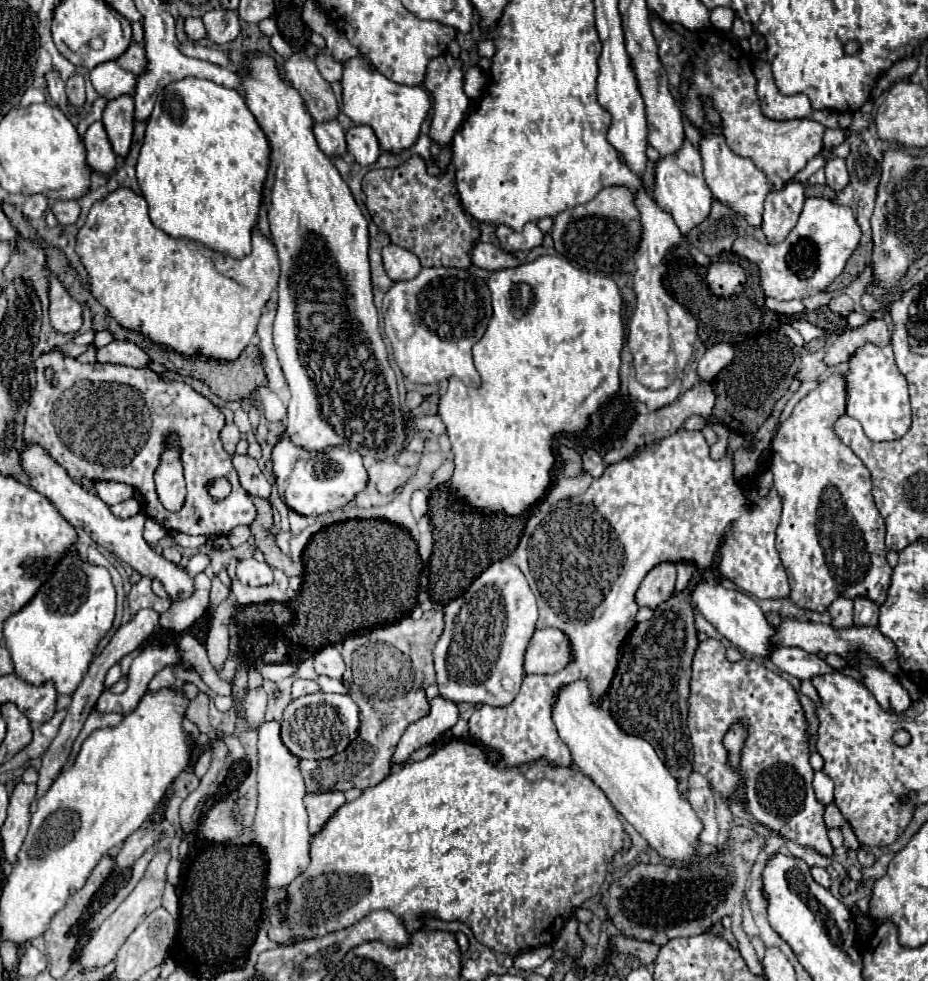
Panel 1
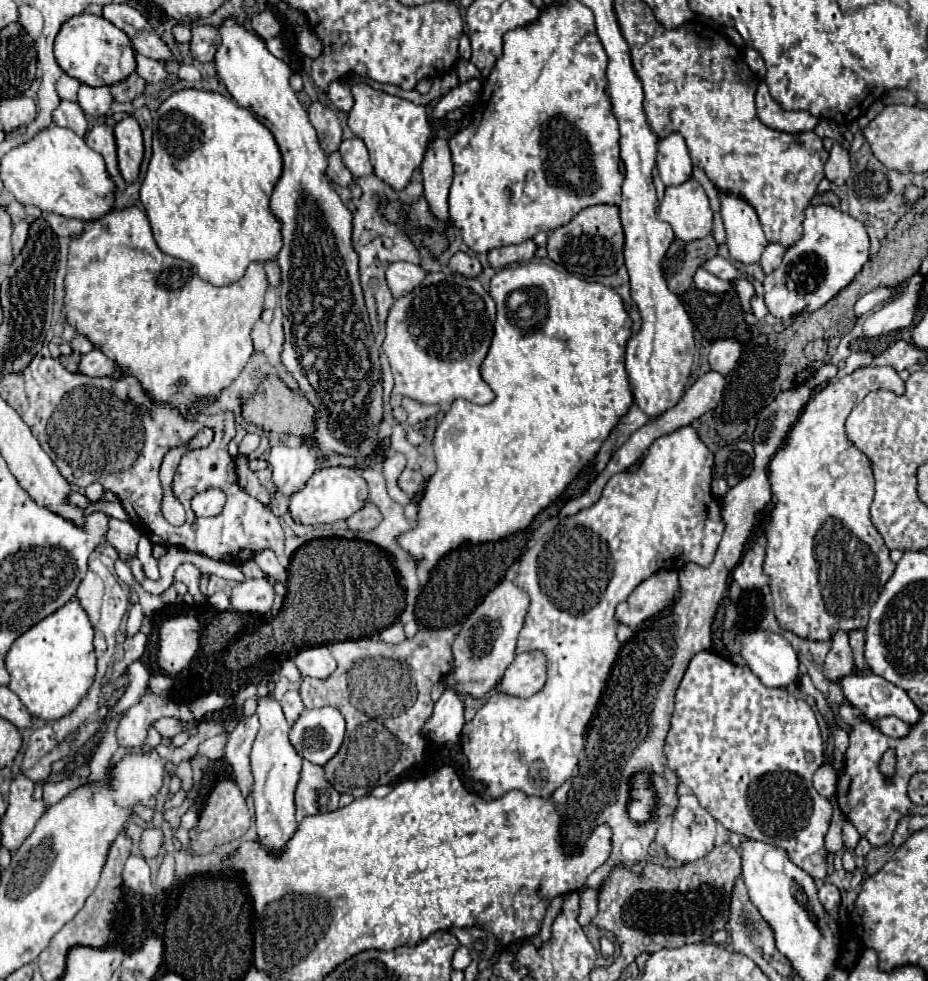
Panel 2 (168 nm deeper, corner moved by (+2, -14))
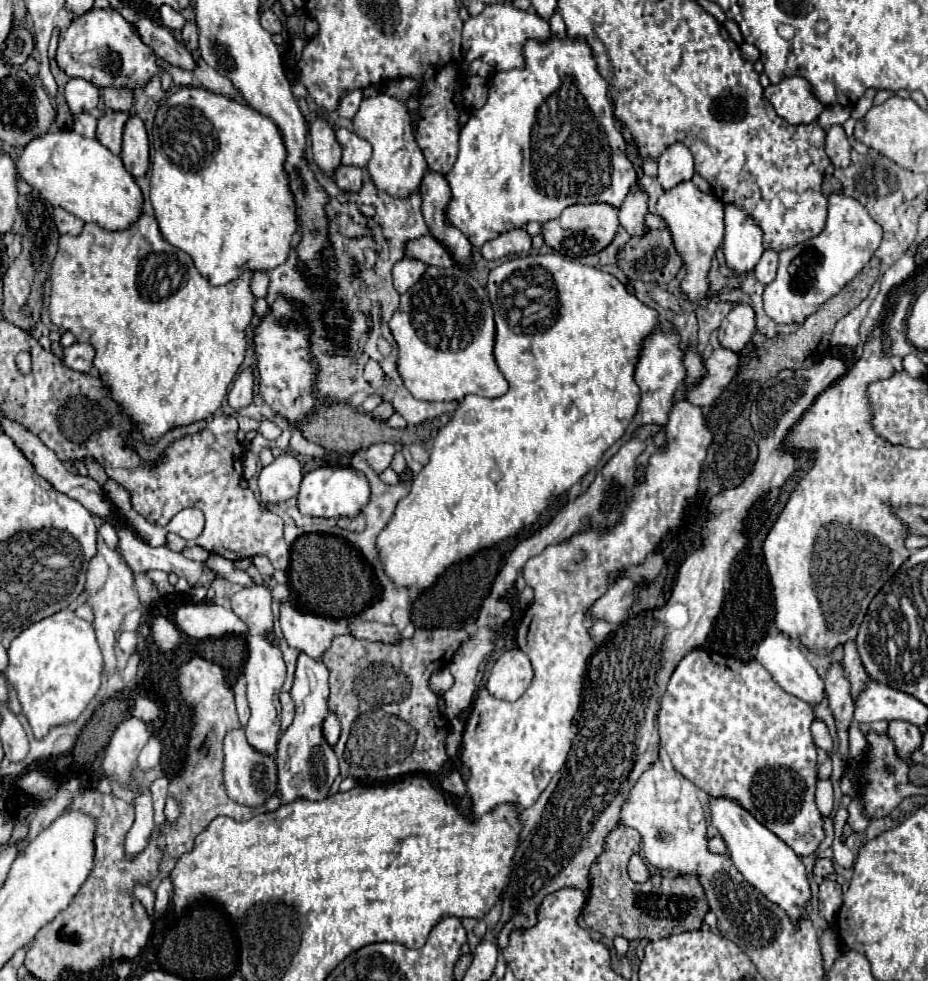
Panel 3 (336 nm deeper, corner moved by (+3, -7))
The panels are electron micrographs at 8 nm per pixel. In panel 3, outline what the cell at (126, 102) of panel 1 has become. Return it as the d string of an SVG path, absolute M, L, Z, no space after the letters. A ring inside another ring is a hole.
M133 115L125 125L121 159L133 177L143 177L149 169L149 139L143 121L137 115Z

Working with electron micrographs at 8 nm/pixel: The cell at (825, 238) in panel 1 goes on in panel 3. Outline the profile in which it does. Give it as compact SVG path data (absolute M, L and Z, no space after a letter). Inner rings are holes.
M841 193L829 195L829 217L827 217L825 229L817 237L779 253L777 279L773 283L769 283L763 293L765 313L775 323L799 323L801 325L809 315L813 315L819 309L819 305L823 305L827 299L837 295L869 263L869 259L877 251L881 239L883 239L883 229L869 217L867 209L857 199L841 197Z

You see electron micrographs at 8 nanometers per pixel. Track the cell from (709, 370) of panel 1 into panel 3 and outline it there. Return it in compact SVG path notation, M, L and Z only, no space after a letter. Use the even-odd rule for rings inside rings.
M739 303L723 319L719 327L719 343L731 351L741 351L755 331L755 311L751 305Z

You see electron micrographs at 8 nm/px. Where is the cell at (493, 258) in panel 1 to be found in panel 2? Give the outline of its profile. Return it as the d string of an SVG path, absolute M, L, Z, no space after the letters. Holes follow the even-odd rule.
M464 252L454 254L454 256L450 258L448 266L450 266L450 270L460 272L460 274L464 274L464 276L468 276L468 278L478 278L478 276L482 274L482 264L480 264L480 260L478 260L476 256L470 256L470 254L464 254Z

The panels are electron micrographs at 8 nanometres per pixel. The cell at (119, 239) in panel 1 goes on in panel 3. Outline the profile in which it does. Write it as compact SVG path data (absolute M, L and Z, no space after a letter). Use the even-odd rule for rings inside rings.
M145 213L139 217L139 221L131 229L125 229L125 231L105 231L97 223L87 223L83 227L81 235L77 235L77 237L61 235L59 237L59 251L57 251L57 255L51 263L51 273L49 273L49 281L51 281L49 317L51 317L53 325L57 325L65 331L71 331L77 337L79 343L91 343L93 345L93 349L95 349L93 365L97 367L101 381L111 389L111 397L121 407L121 413L127 415L133 421L133 427L143 433L143 439L153 445L167 431L175 429L175 427L181 427L181 425L201 421L201 419L209 419L221 407L221 401L227 395L227 387L235 379L237 369L239 369L239 365L243 363L243 357L245 357L245 347L247 347L245 331L251 325L253 303L255 303L255 297L249 289L251 275L253 275L251 271L245 271L235 281L229 281L227 285L221 285L221 287L213 287L205 277L199 275L191 257L185 251L169 245L163 239L155 217L149 217Z

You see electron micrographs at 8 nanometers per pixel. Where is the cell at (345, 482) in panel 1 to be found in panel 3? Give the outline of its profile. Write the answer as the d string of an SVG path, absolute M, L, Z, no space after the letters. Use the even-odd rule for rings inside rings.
M321 467L303 477L297 499L299 511L307 517L355 517L369 503L369 483L361 471L355 471L351 467Z

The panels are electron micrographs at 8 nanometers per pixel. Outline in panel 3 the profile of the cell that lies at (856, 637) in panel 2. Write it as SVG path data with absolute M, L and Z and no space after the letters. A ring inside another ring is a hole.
M849 641L845 645L845 657L843 657L841 667L845 671L847 681L851 683L851 697L853 697L853 701L857 701L859 693L865 689L869 677L867 677L863 665L861 665L861 659L859 659L859 653L857 653L857 647L855 647L853 641Z

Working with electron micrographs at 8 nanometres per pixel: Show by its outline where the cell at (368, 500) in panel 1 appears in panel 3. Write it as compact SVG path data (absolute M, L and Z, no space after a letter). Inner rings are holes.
M357 515L353 519L339 519L337 525L341 529L347 529L347 531L363 531L365 529L365 517L363 515Z

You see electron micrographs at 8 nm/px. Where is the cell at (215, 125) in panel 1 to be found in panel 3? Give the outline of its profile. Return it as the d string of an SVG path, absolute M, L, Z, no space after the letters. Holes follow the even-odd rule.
M181 87L177 93L169 95L167 99L161 101L157 115L155 115L155 123L153 123L153 169L151 169L151 203L155 209L155 219L159 221L159 229L163 233L163 237L177 249L185 251L187 255L191 255L197 271L211 283L211 285L225 285L229 281L233 281L235 277L239 277L243 271L271 271L277 265L285 263L291 251L291 239L295 235L295 197L291 197L291 189L289 189L289 177L285 171L285 159L287 159L287 149L283 143L283 137L277 129L277 125L257 113L255 109L241 105L229 97L223 95L215 95L207 89L201 87Z

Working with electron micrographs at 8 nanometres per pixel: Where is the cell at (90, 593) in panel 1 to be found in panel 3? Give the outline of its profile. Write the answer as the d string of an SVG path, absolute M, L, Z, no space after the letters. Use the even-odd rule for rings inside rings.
M63 609L51 617L45 617L33 625L29 625L23 633L19 633L9 649L9 665L5 669L7 681L13 685L17 699L21 703L23 715L27 717L35 739L43 739L49 729L57 727L57 725L69 725L73 723L89 705L89 701L97 695L99 685L101 685L101 671L103 671L103 657L101 657L101 649L95 641L95 631L93 625L79 619L73 611Z

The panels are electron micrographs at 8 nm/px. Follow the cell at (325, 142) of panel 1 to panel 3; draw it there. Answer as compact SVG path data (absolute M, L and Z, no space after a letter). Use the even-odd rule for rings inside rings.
M341 165L335 173L335 183L339 185L339 189L347 191L347 193L355 193L361 189L363 185L363 173L359 167L345 167Z

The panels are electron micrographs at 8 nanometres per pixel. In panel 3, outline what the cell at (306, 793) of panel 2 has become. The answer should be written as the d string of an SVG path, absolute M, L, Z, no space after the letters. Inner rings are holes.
M299 653L295 681L291 687L291 699L295 703L295 719L283 731L277 749L277 767L279 767L279 793L283 803L293 803L297 799L321 801L327 797L335 777L339 775L339 761L331 745L327 745L323 737L323 721L329 713L327 697L329 697L329 669L323 659L307 657Z

